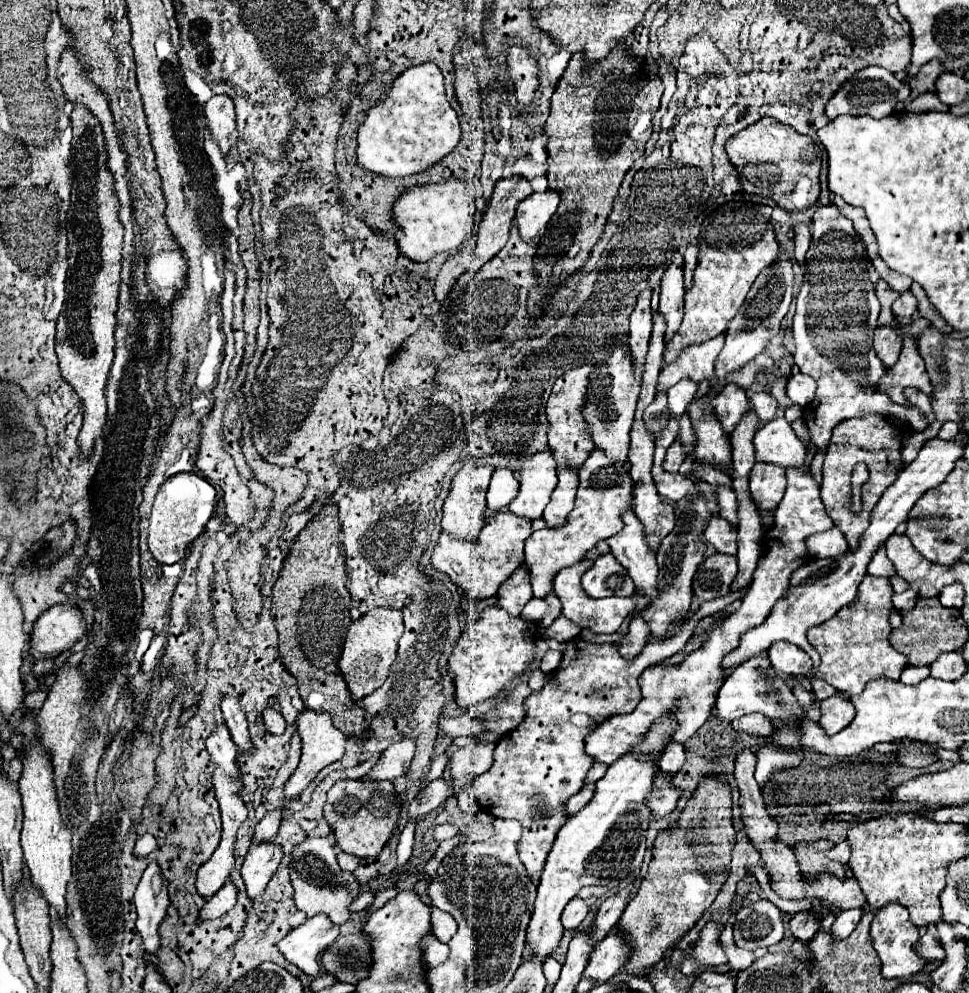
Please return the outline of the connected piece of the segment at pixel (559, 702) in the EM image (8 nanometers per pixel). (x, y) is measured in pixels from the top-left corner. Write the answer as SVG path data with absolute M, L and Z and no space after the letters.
M749 586L743 588L735 596L729 594L701 602L699 610L691 614L683 634L671 640L651 642L631 660L619 654L617 644L595 644L581 636L565 642L561 664L551 672L555 682L545 684L527 698L523 722L513 732L499 738L493 766L473 782L473 794L483 812L495 818L515 818L523 826L517 852L531 878L541 876L547 850L551 850L555 834L567 820L565 802L583 788L585 776L595 762L593 756L585 752L585 736L593 732L599 722L635 710L641 698L641 672L683 650L701 618L743 598L748 589Z

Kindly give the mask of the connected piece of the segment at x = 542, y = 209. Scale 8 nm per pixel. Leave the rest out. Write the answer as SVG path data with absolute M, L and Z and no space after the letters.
M553 190L541 194L535 192L517 204L515 224L519 228L523 242L533 242L539 236L539 232L547 226L547 222L555 214L557 204L559 204L559 196Z

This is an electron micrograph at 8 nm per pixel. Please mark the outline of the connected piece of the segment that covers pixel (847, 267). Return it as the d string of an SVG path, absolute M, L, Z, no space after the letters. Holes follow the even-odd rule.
M833 204L817 206L817 210L813 214L813 222L811 222L811 236L813 236L811 242L815 242L815 262L819 262L819 282L839 282L839 286L827 286L827 290L819 290L819 294L823 294L823 298L811 298L811 302L807 302L807 310L797 310L795 318L793 318L793 336L795 336L795 346L797 346L793 360L803 374L809 374L817 382L815 400L811 404L807 404L805 412L803 412L805 424L811 432L811 440L813 440L817 452L827 448L831 430L839 422L843 422L847 418L863 418L865 414L881 414L885 418L895 416L897 420L907 422L909 430L923 432L925 426L929 426L935 420L935 414L929 406L927 394L923 394L917 388L905 388L903 396L905 396L907 404L901 406L901 404L891 402L887 398L887 394L881 394L877 390L879 378L885 376L885 368L873 350L873 330L871 330L871 322L877 322L877 316L879 316L879 300L875 294L871 294L871 286L867 286L867 282L863 282L863 278L859 278L859 270L863 270L863 266L859 266L859 262L867 262L867 258L863 258L865 246L859 246L859 242L863 242L863 240L859 238L859 234L855 234L853 224ZM823 322L839 322L839 326L823 326Z

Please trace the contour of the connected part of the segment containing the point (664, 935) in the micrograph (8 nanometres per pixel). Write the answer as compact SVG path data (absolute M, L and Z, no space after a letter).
M705 774L699 778L687 806L679 812L675 826L657 834L647 876L619 920L619 928L633 942L631 962L621 972L641 974L643 968L657 964L665 950L693 928L729 876L733 846L731 786L717 774Z

